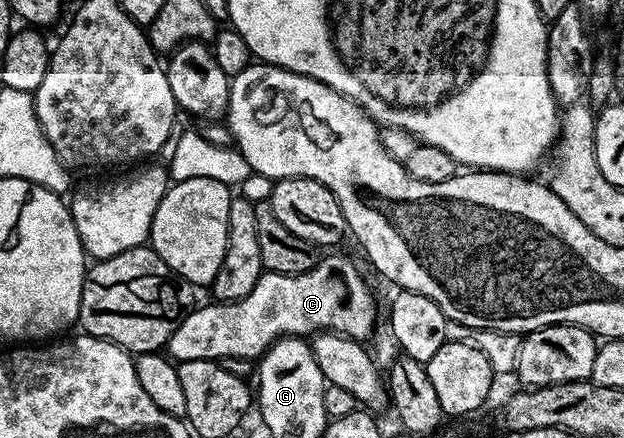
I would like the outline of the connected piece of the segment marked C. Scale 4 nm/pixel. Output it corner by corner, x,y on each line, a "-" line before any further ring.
331,252
320,257
318,264
309,272
297,276
285,276
264,272
257,280
253,292
239,302
212,301
212,306
200,305
181,320
169,343
169,354
176,363
189,360
227,360
223,358
258,359
280,336
311,336
316,332
344,334
347,338
367,340
376,333
375,298
363,279
363,274
343,254

